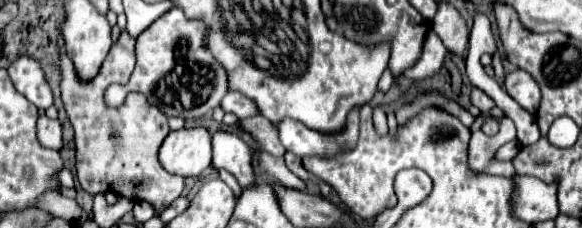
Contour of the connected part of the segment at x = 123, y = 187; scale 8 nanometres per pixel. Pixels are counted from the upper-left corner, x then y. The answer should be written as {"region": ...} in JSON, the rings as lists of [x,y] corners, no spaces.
{"region":[[[123,31],[119,41],[105,57],[99,75],[91,83],[81,83],[77,79],[73,63],[65,55],[63,39],[59,39],[59,51],[63,75],[61,97],[69,121],[75,129],[75,153],[77,153],[75,169],[81,187],[89,195],[95,195],[99,191],[113,191],[129,199],[149,201],[155,207],[155,211],[173,203],[181,195],[185,183],[183,177],[167,173],[157,159],[159,147],[163,139],[169,135],[165,113],[161,113],[159,107],[149,105],[149,101],[141,93],[129,93],[119,109],[107,109],[103,105],[105,85],[129,83],[129,77],[135,67],[135,39],[129,37],[127,31]]]}

